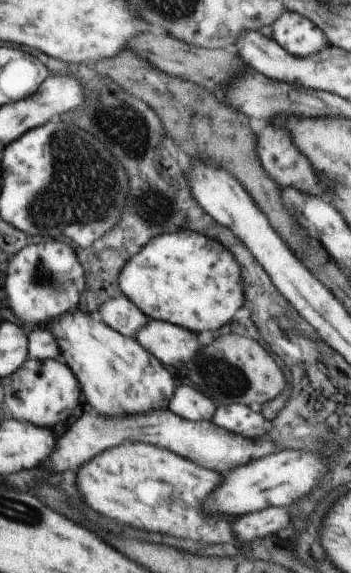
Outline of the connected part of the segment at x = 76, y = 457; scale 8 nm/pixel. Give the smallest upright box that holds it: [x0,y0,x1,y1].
[42,409,277,475]

